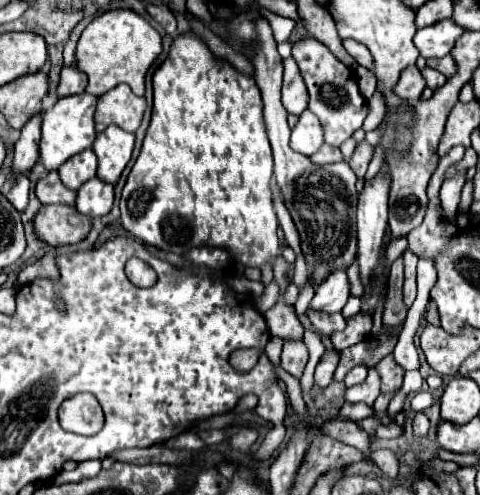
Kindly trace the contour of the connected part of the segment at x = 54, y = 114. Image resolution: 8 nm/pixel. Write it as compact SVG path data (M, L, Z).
M80 93L80 95L68 95L56 101L54 107L46 109L42 113L42 141L40 141L40 159L44 167L58 169L66 159L72 155L92 147L96 129L94 129L94 111L96 111L98 97L90 93Z

